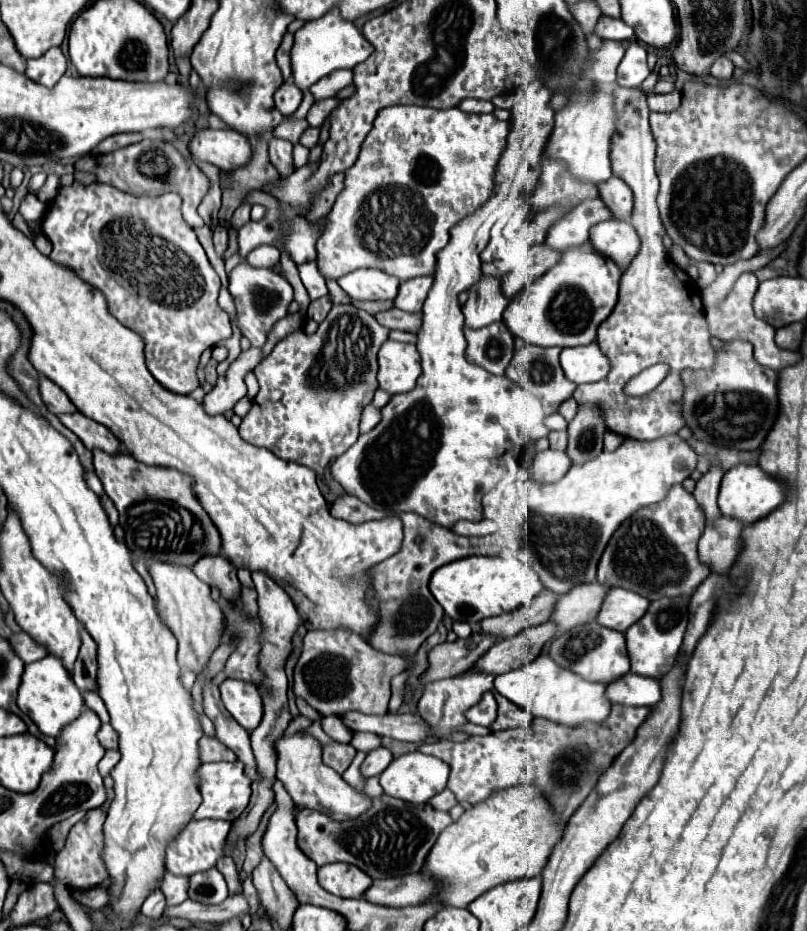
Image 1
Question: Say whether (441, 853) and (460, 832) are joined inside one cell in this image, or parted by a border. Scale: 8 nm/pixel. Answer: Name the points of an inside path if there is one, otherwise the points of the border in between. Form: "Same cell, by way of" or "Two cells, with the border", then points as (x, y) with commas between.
Same cell, by way of (445, 845)

